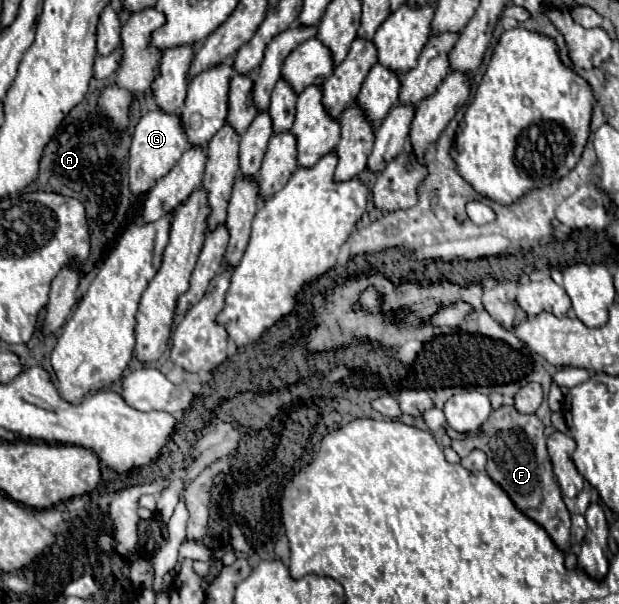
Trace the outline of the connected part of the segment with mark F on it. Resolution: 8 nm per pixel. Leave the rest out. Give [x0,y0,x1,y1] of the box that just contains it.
[451,407,571,555]

